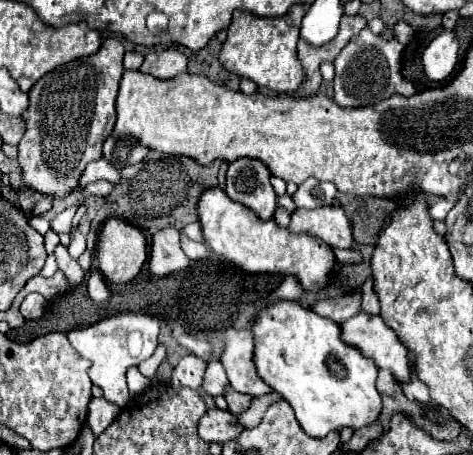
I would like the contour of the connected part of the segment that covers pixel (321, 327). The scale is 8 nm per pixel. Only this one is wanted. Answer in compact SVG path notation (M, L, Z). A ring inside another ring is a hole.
M273 301L265 303L253 317L251 333L255 337L255 369L275 393L279 393L295 411L295 417L303 431L311 437L325 437L341 427L365 427L373 423L381 413L381 395L375 387L377 365L367 359L359 349L347 345L341 339L341 329L335 321L319 317L313 309L299 305L297 301Z

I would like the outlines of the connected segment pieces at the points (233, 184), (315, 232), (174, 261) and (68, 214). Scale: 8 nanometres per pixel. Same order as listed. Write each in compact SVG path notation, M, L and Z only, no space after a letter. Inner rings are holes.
M237 159L227 171L227 195L249 207L261 221L269 221L277 207L277 195L269 183L269 169L259 159Z
M319 207L311 211L295 209L287 229L293 233L309 233L337 249L347 249L353 241L351 223L341 207Z
M175 227L161 229L153 235L151 255L147 261L147 271L151 277L165 277L183 271L189 265L189 257L179 245L179 231Z
M77 204L72 205L69 209L65 209L63 213L59 213L53 221L51 221L51 227L55 233L69 233L71 229L71 219L77 211Z

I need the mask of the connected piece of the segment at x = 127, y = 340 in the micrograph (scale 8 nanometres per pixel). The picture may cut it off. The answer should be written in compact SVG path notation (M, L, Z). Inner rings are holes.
M121 313L107 317L95 325L89 325L85 329L75 329L67 333L67 339L71 341L71 347L79 353L79 357L91 361L89 377L91 383L101 387L105 393L105 399L119 407L127 405L127 383L125 383L125 371L131 365L139 365L143 359L149 359L157 347L157 335L159 335L159 319L145 313Z

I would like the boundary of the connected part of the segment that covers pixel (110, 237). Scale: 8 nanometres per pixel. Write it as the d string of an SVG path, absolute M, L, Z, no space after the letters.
M111 217L101 225L97 259L103 275L113 283L127 283L141 271L147 251L145 237L137 227Z

